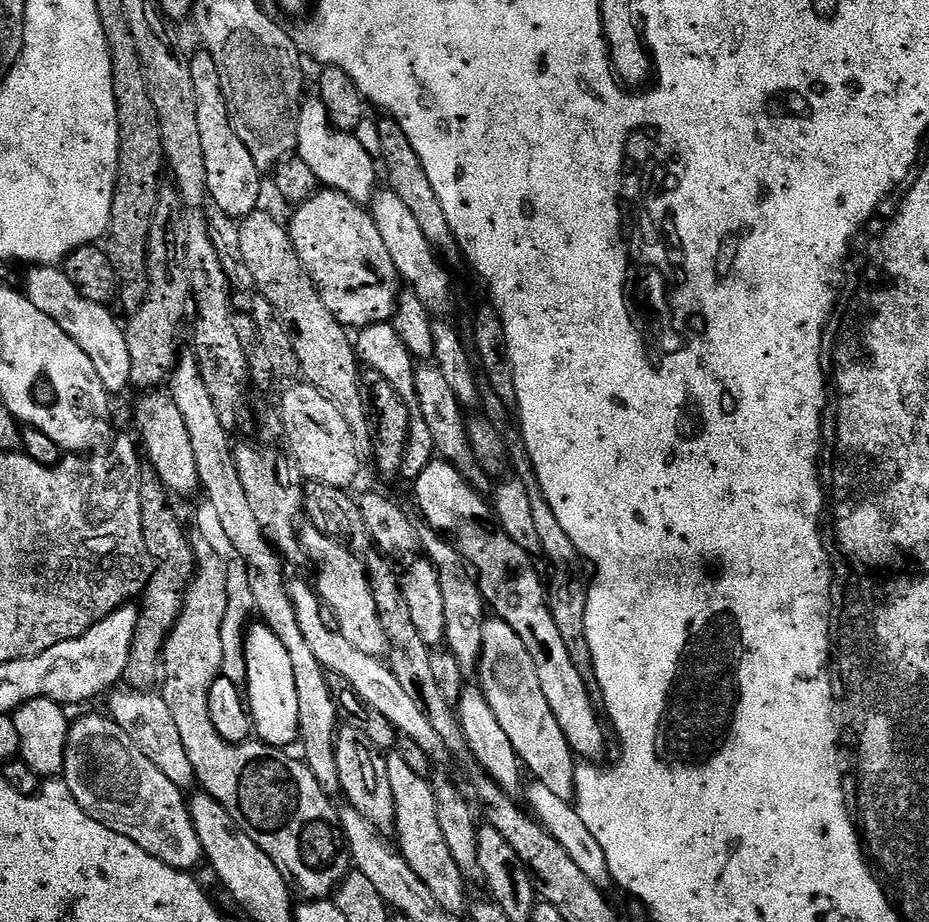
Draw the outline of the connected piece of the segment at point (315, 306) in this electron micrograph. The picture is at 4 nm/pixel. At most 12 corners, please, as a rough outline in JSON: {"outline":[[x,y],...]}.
{"outline":[[264,211],[239,221],[256,292],[288,328],[303,379],[371,445],[362,368],[294,250]]}

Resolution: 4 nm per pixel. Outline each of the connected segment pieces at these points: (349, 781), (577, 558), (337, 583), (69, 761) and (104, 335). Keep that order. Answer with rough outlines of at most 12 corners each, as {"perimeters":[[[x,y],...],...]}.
{"perimeters":[[[360,730],[336,733],[340,792],[370,826],[396,827],[388,756]],[[542,486],[534,527],[552,570],[548,605],[597,711],[605,695],[586,642],[584,559]],[[299,529],[314,587],[339,632],[383,657],[386,634],[364,563],[339,540]],[[111,715],[71,721],[85,814],[166,866],[204,860],[185,793]],[[32,266],[28,300],[94,362],[109,394],[132,384],[124,328],[56,266]]]}

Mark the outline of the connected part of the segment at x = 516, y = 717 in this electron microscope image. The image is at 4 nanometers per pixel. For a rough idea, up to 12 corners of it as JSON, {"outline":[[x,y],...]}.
{"outline":[[485,619],[478,686],[521,765],[558,798],[577,757],[526,642]]}

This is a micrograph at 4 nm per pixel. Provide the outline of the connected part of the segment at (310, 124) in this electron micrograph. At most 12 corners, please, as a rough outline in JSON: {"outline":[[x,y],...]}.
{"outline":[[319,98],[301,103],[296,152],[325,189],[371,205],[376,168]]}

